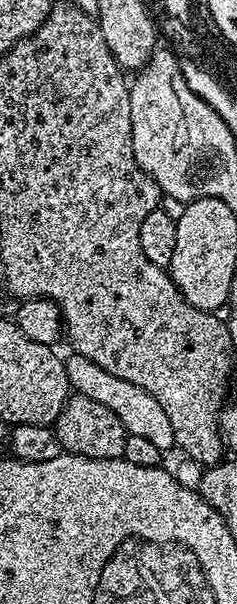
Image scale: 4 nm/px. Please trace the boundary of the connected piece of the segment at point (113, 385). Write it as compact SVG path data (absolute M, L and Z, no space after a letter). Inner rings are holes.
M73 353L70 356L64 362L67 381L76 394L90 398L92 401L99 401L100 404L111 409L112 413L118 415L128 434L144 437L163 453L174 450L171 421L167 418L167 412L159 405L159 401L151 397L151 393L147 393L139 385L131 385L131 381L123 381L123 377L115 377L107 373L107 369L99 369L99 365L95 365L93 361L82 355Z

